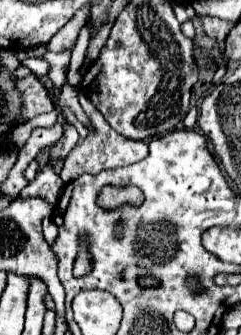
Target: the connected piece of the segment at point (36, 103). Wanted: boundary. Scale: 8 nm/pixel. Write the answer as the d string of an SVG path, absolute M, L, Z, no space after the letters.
M26 76L18 80L18 90L22 90L22 98L26 102L26 108L22 112L22 122L54 109L50 92L44 88L44 84L36 76Z

